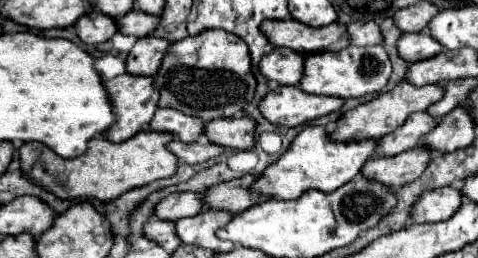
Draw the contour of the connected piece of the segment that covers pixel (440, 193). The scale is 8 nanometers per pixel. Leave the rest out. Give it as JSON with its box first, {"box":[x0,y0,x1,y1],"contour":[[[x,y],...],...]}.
{"box":[411,186,461,224],"contour":[[[451,186],[427,190],[411,206],[411,220],[415,224],[441,222],[441,220],[451,218],[451,214],[455,214],[455,210],[459,206],[461,206],[459,190],[455,190]]]}

